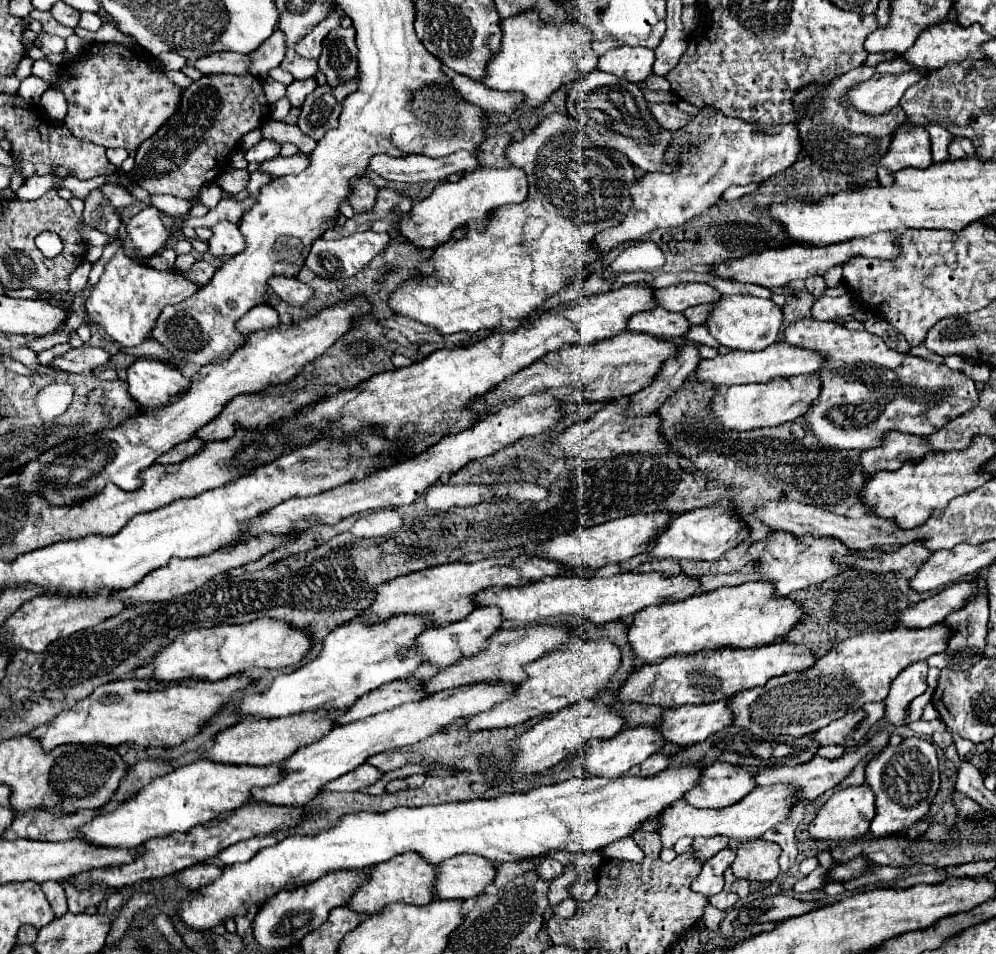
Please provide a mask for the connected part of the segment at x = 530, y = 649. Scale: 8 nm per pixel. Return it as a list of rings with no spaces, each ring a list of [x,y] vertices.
[[[530,625],[524,629],[512,629],[512,631],[496,631],[490,639],[488,639],[488,647],[482,649],[478,655],[464,659],[462,663],[456,663],[444,671],[440,671],[438,675],[434,675],[428,683],[424,683],[422,687],[422,697],[428,697],[432,693],[450,689],[450,687],[460,687],[460,685],[470,685],[470,683],[490,683],[490,685],[498,685],[498,683],[510,683],[510,685],[520,685],[522,681],[526,681],[526,673],[524,673],[524,665],[542,657],[548,651],[554,651],[558,645],[566,643],[568,631],[566,627],[550,627],[550,625]]]

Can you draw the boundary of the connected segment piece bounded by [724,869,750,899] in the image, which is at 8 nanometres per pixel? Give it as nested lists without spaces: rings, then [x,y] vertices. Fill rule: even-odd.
[[[730,869],[726,871],[724,879],[726,879],[724,891],[732,891],[732,893],[740,895],[740,899],[746,899],[746,897],[748,897],[748,887],[750,887],[750,881],[748,881],[748,879],[734,879]]]

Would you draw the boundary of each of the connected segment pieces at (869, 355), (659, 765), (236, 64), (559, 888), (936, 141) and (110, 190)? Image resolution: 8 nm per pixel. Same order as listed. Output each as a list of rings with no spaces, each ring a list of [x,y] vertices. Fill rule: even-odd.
[[[806,317],[790,323],[784,337],[786,343],[824,357],[824,367],[820,369],[820,397],[810,405],[804,423],[826,447],[878,447],[880,435],[886,431],[918,437],[930,435],[950,419],[962,415],[962,411],[978,405],[974,381],[962,371],[910,353],[898,353],[868,331],[850,331],[834,321]]]
[[[654,753],[654,755],[650,755],[650,757],[640,765],[640,777],[656,775],[658,771],[666,769],[666,765],[668,765],[668,757],[666,757],[666,755],[660,755],[660,753]]]
[[[218,53],[218,55],[208,55],[208,57],[200,57],[192,63],[194,69],[198,69],[204,75],[210,73],[232,73],[232,75],[244,75],[248,73],[248,65],[250,65],[250,57],[248,55],[238,55],[238,53]]]
[[[567,865],[564,869],[564,874],[552,881],[548,892],[549,907],[543,914],[544,922],[547,922],[552,917],[552,907],[558,905],[569,897],[568,887],[574,883],[576,879],[576,869]]]
[[[930,125],[926,127],[926,131],[930,133],[930,141],[932,141],[932,157],[936,163],[946,161],[948,159],[948,143],[952,141],[950,131],[946,131],[944,127],[938,125]]]
[[[102,185],[100,191],[102,191],[102,195],[114,205],[114,209],[126,207],[126,203],[130,205],[130,203],[136,201],[136,197],[132,197],[126,189],[122,189],[122,187],[118,187],[118,185]]]

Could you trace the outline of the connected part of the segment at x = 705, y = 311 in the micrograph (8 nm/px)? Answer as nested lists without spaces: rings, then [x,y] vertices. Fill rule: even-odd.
[[[706,303],[706,305],[696,305],[696,307],[690,307],[688,311],[684,311],[684,315],[688,315],[690,323],[692,325],[702,325],[708,317],[710,317],[710,311],[712,311],[714,303]]]

